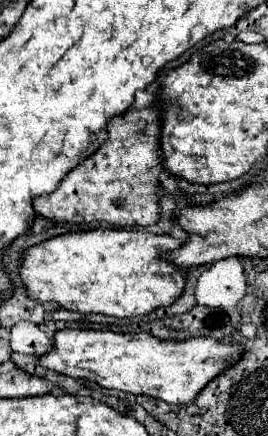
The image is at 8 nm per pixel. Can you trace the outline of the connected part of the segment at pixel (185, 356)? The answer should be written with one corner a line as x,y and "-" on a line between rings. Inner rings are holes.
57,330
53,336
53,346
47,354
39,356
39,366
55,370
59,374
71,378
85,378
97,382
103,388
117,388
131,394
145,394
169,404
187,404
195,400
195,396
229,364
237,362
241,356
239,346
223,344
215,338
189,338
183,342
159,340
147,332
139,334
117,334
117,332
101,332
101,330

